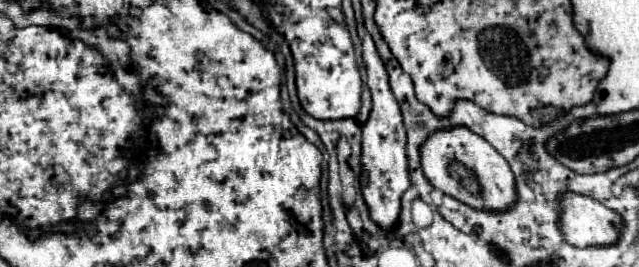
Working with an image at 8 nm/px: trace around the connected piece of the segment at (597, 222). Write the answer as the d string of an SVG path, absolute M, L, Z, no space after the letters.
M565 193L561 207L561 231L567 243L575 247L603 247L621 239L623 217L603 203L585 195Z

